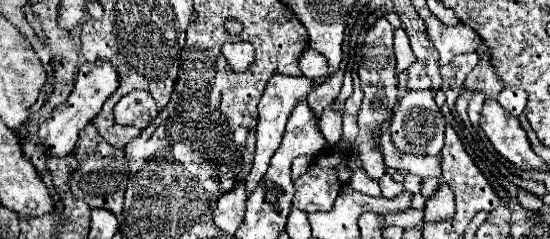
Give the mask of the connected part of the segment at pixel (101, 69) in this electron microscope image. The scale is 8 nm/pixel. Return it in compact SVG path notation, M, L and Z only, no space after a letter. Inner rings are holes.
M107 60L97 62L85 62L77 70L75 88L69 100L53 110L53 114L39 126L39 134L45 138L45 146L49 148L51 156L67 156L79 138L79 132L101 112L103 102L117 90L119 86L119 74L115 72L113 64L107 64Z

